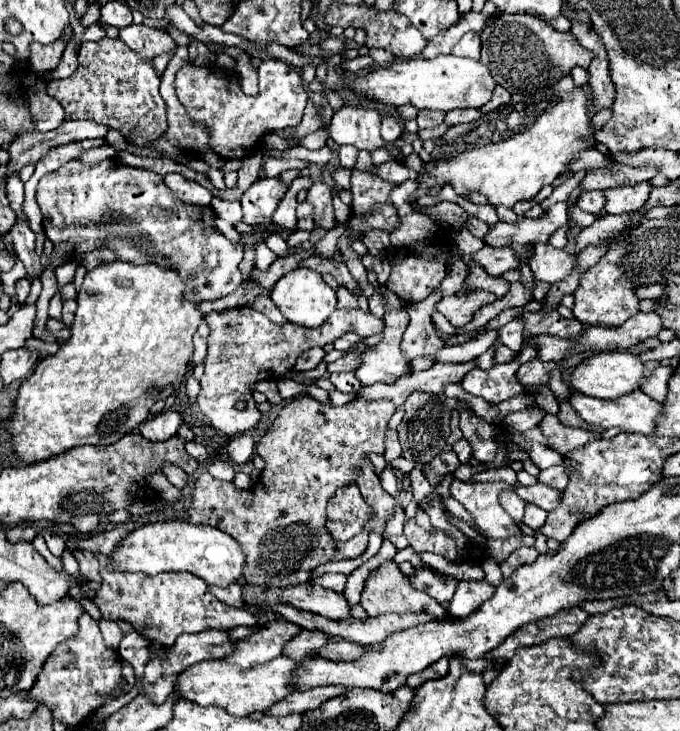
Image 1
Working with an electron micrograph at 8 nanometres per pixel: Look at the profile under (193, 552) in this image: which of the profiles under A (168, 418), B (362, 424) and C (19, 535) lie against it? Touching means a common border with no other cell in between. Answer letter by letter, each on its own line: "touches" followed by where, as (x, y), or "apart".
A: apart
B: touches (226, 534)
C: apart

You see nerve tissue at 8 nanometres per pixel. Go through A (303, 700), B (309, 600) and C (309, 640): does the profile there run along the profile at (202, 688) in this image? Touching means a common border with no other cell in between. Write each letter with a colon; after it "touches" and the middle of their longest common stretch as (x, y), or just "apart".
A: touches (279, 700)
B: apart
C: touches (291, 658)

